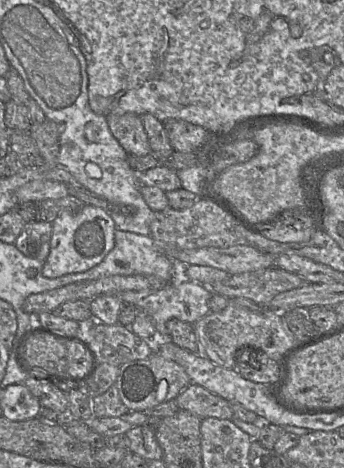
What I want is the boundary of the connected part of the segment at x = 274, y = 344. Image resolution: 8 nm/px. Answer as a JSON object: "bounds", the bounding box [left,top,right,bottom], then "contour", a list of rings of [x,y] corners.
{"bounds":[193,297,297,369],"contour":[[[243,297],[230,299],[223,311],[210,312],[193,326],[201,353],[215,364],[227,369],[233,369],[237,364],[237,355],[241,356],[245,352],[263,351],[270,357],[277,357],[297,343],[282,313],[272,311],[266,306],[259,306]]]}

